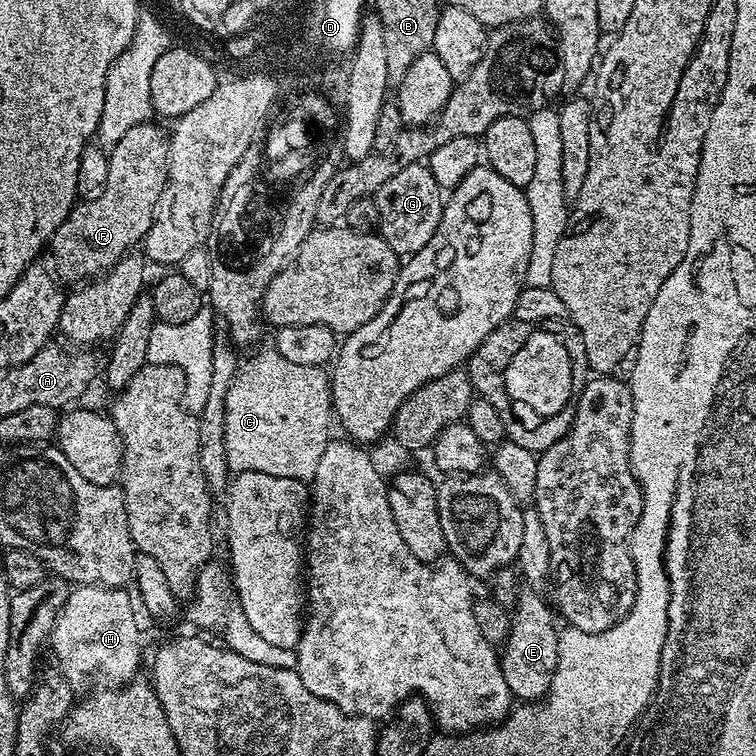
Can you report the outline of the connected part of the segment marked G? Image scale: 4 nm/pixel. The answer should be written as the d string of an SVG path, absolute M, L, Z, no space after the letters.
M427 163L411 164L399 170L398 174L378 187L374 199L380 215L378 234L388 243L390 250L396 252L397 257L411 256L413 252L422 250L430 238L434 238L444 213L445 197Z

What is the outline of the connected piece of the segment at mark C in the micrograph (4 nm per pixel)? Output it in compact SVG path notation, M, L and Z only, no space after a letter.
M275 350L260 352L239 365L239 371L226 392L225 452L228 467L236 474L262 472L311 482L318 470L318 458L322 458L322 450L326 450L330 439L328 423L333 420L330 376L323 367L298 366Z

